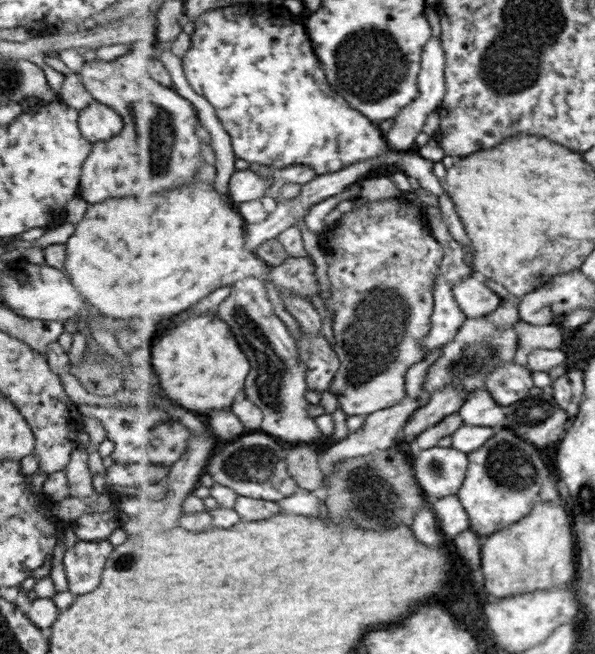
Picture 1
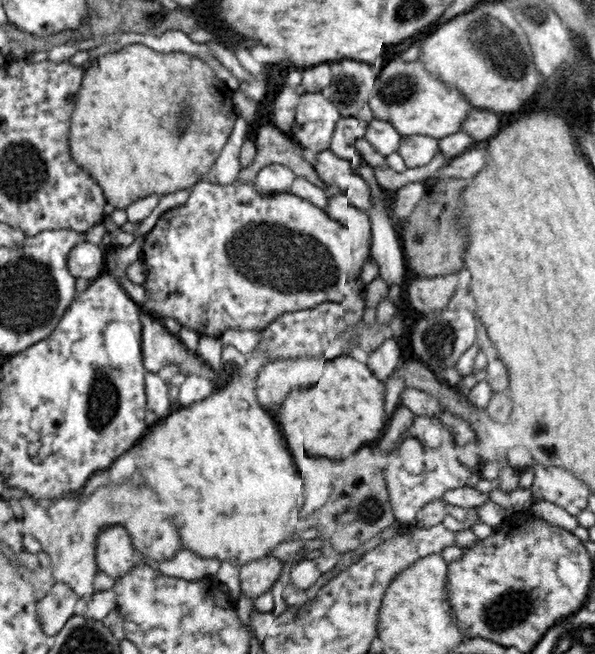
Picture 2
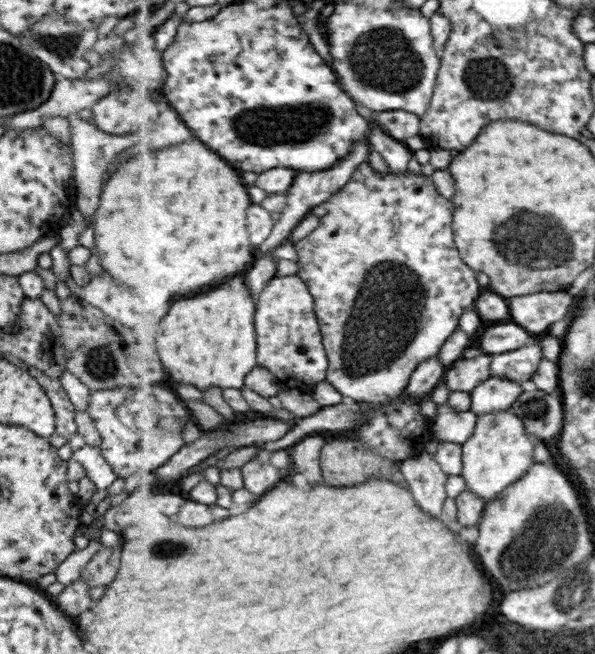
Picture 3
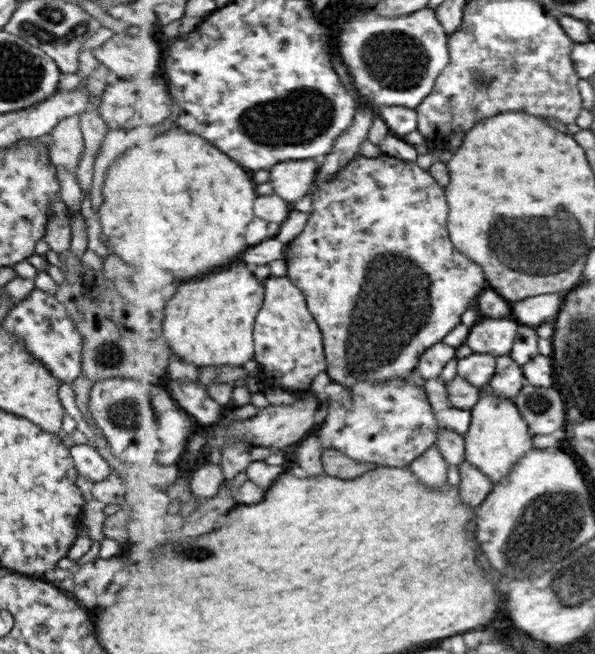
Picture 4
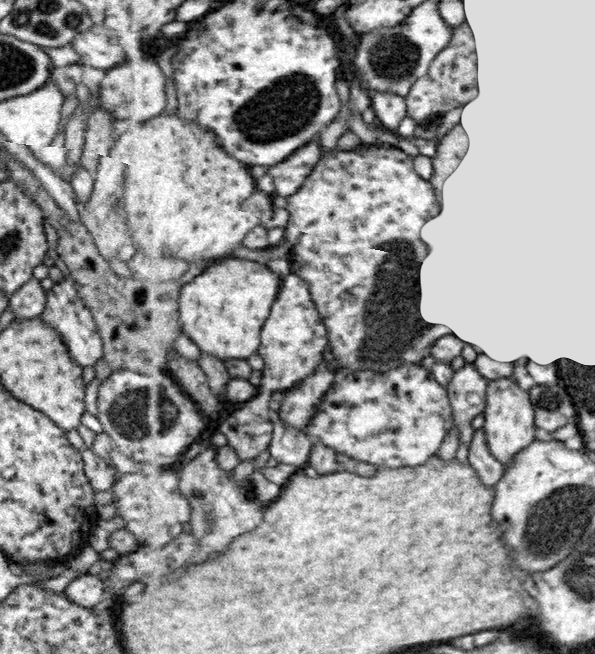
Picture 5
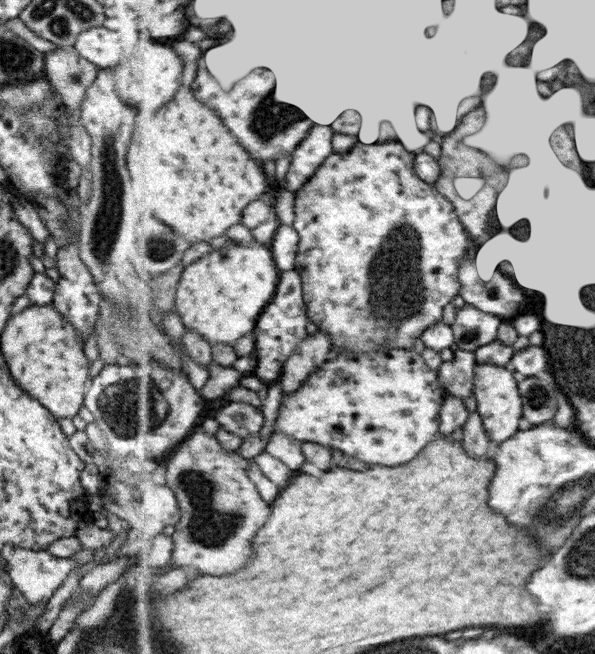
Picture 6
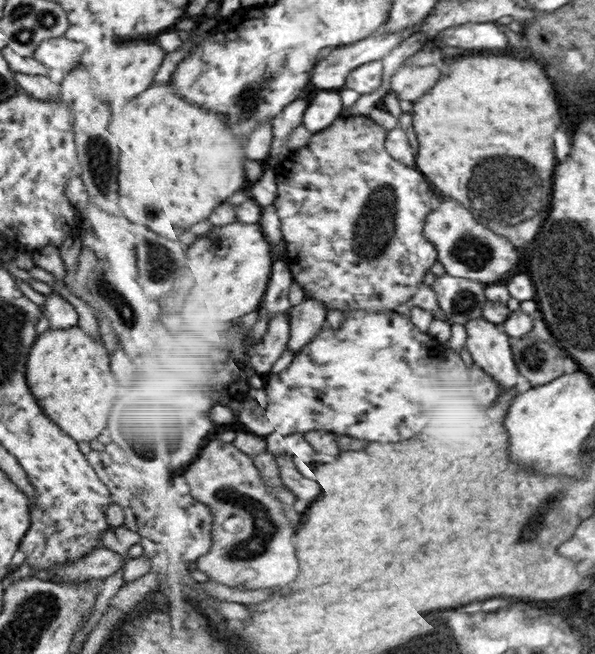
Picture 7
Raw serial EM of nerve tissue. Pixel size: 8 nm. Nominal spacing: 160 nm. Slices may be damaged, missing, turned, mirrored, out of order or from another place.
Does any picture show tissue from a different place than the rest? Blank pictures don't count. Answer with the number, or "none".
none

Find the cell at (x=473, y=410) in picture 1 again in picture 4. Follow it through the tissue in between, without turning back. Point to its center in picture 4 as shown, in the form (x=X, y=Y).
(x=509, y=381)

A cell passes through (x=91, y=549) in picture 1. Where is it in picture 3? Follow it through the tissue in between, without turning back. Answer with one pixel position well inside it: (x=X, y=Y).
(x=101, y=570)

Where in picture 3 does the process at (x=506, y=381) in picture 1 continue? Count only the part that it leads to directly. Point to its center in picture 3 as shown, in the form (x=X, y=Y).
(x=520, y=366)

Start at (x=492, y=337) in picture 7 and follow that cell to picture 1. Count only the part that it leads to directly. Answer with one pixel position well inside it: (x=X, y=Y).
(x=504, y=477)

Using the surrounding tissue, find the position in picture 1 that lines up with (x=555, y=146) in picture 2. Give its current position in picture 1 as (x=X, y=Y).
(x=434, y=602)

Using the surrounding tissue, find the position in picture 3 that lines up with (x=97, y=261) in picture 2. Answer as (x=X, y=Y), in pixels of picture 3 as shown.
(x=399, y=140)

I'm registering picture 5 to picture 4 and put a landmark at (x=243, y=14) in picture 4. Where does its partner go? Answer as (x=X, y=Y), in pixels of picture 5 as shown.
(x=234, y=12)

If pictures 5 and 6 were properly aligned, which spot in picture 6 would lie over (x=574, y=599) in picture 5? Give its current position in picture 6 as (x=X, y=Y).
(x=565, y=597)

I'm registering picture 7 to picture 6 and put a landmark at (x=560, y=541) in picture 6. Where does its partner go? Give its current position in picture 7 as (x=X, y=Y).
(x=574, y=505)

